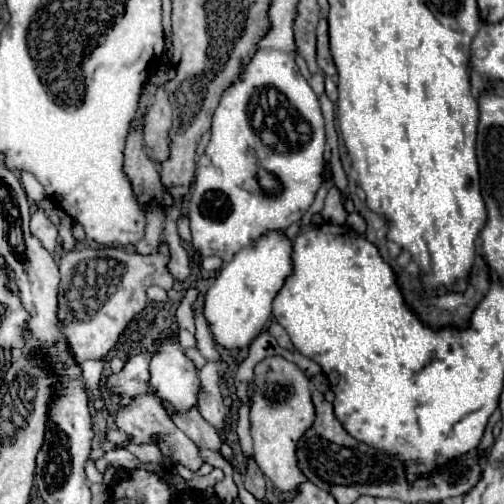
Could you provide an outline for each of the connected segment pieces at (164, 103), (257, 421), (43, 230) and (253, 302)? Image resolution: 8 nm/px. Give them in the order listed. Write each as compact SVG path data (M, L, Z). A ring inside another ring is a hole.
M159 88L149 112L147 112L147 124L145 124L145 140L147 140L147 154L157 164L165 162L169 158L169 128L173 124L171 104L163 88Z
M269 356L255 366L253 382L253 406L251 406L251 436L255 444L255 462L261 472L281 490L291 492L299 484L307 482L299 470L297 442L313 424L313 402L307 376L293 362L283 356Z
M35 210L31 216L31 234L49 250L53 252L57 246L57 226L49 222L43 210Z
M267 230L251 248L241 248L231 262L227 262L215 284L205 296L203 314L209 322L213 338L225 348L243 348L265 328L273 312L273 300L293 274L293 240L279 230Z

